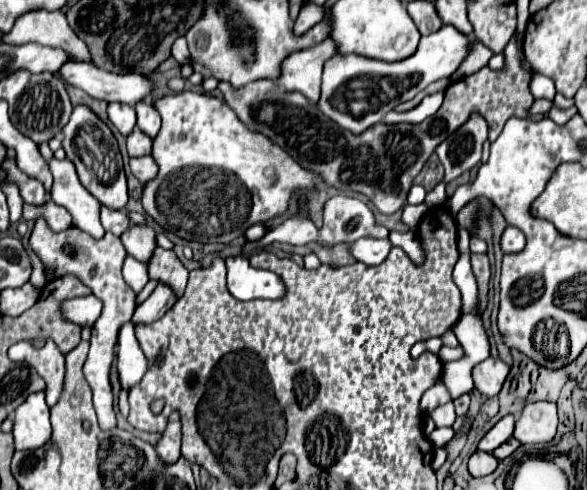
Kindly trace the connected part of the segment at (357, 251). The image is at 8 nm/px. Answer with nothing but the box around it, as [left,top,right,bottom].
[349,238,391,264]

